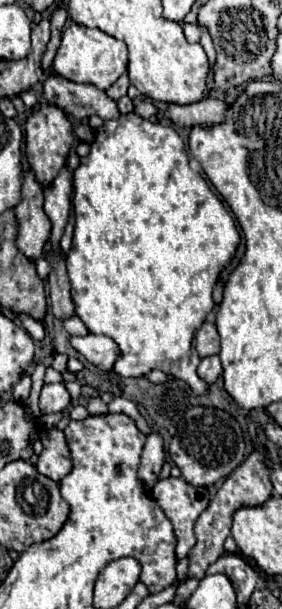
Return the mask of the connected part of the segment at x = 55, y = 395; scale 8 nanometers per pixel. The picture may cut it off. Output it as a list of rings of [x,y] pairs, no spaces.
[[[62,382],[48,384],[42,388],[42,394],[40,394],[40,412],[42,416],[64,412],[70,406],[70,402],[72,402],[70,392]]]

